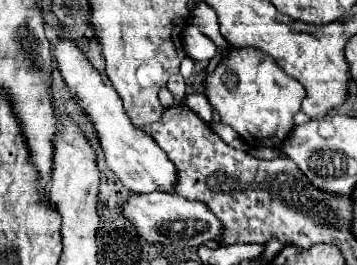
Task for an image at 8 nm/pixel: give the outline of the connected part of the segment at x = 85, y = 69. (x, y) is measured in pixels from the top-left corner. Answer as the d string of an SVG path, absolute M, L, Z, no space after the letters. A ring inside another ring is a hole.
M59 38L55 44L55 58L59 62L59 70L63 80L67 82L69 90L79 98L81 108L87 112L95 130L99 134L101 148L105 152L107 166L115 172L115 176L133 192L149 194L149 192L175 192L177 184L177 170L175 164L167 158L167 154L157 146L157 142L141 128L135 128L125 114L121 96L115 88L103 84L101 74L91 66L91 62L83 56L83 52L73 46L69 38Z

